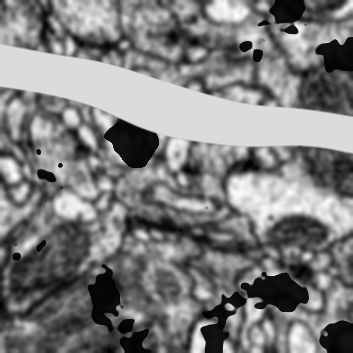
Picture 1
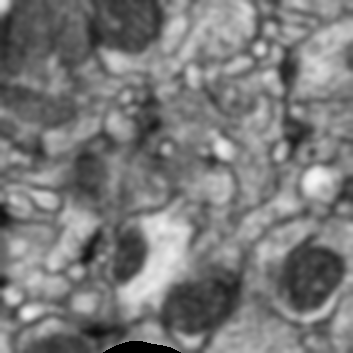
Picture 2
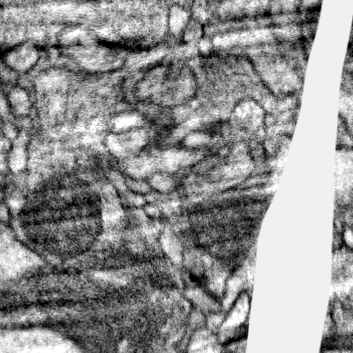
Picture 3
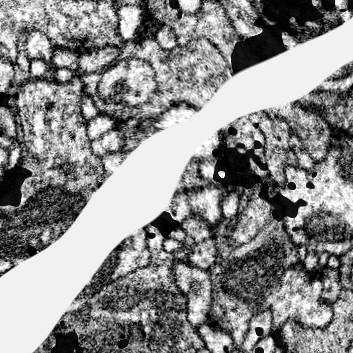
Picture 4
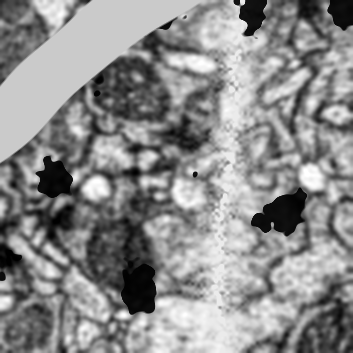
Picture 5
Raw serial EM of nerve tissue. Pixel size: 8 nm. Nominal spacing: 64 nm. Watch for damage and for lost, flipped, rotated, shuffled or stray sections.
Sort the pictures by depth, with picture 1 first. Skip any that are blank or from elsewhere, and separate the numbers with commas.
1, 2, 4, 3, 5

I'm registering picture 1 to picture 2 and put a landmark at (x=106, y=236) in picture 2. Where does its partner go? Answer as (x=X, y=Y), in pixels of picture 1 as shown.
(x=283, y=257)

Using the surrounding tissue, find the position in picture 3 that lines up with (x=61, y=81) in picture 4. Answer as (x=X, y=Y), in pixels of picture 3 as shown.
(x=96, y=73)

